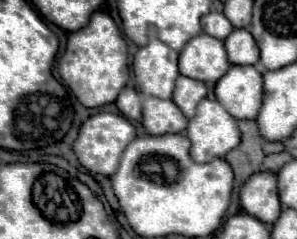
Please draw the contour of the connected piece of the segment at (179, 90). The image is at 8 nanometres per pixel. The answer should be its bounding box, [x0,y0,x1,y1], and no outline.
[173,76,207,118]

